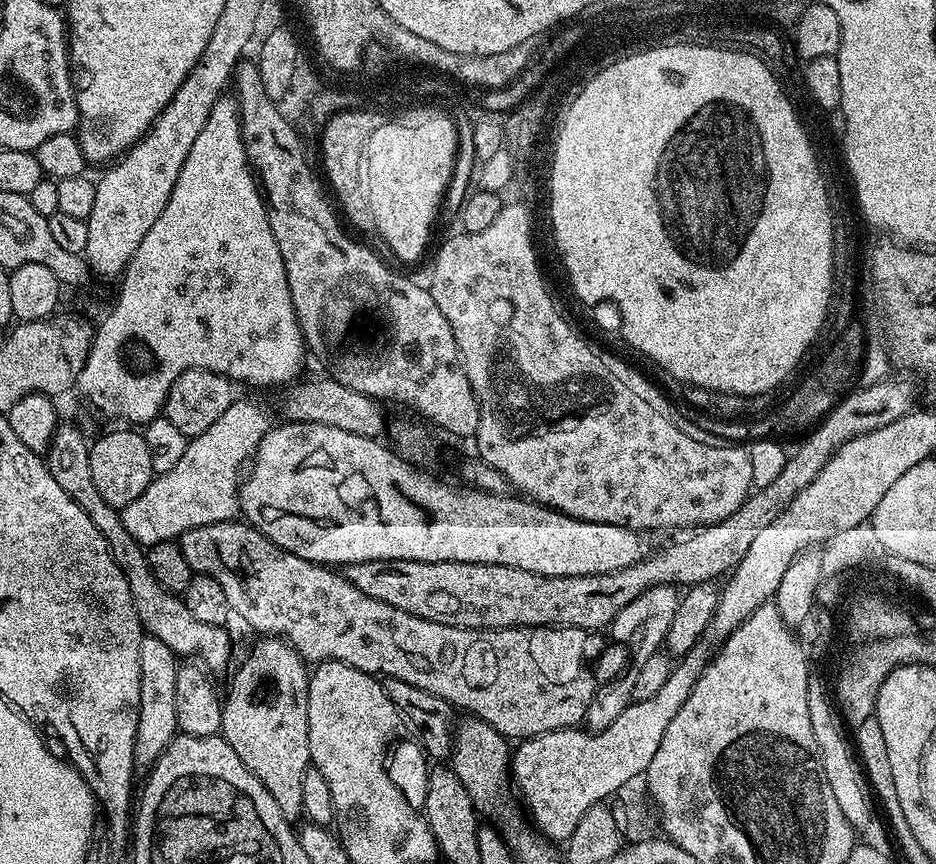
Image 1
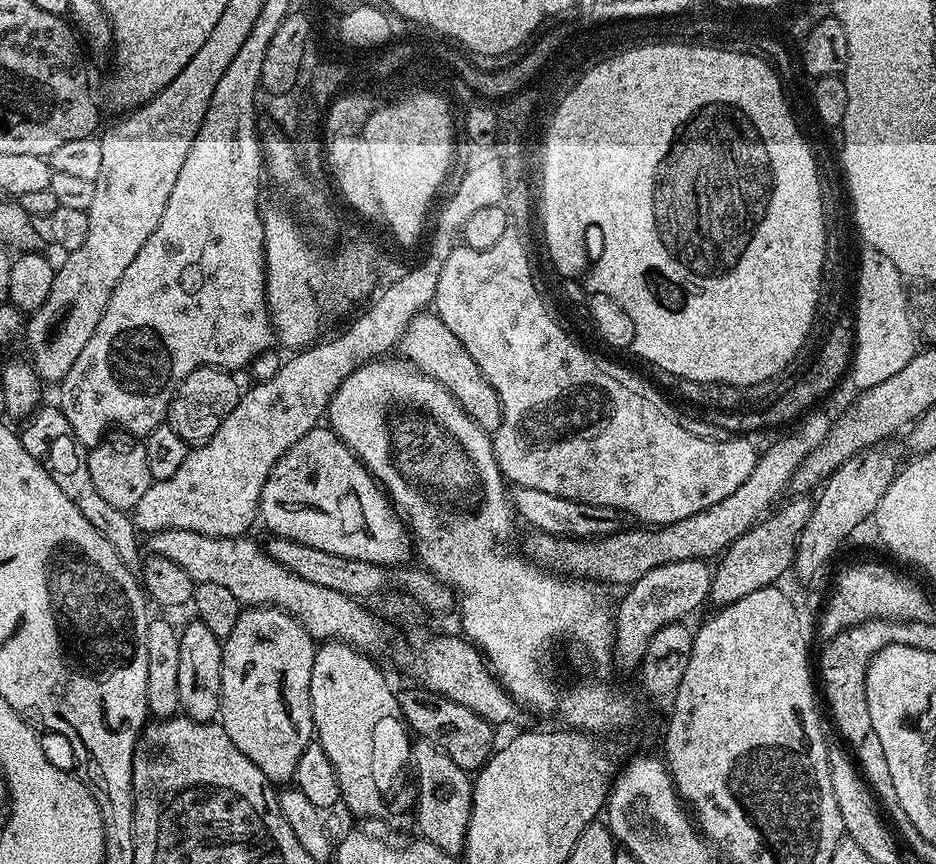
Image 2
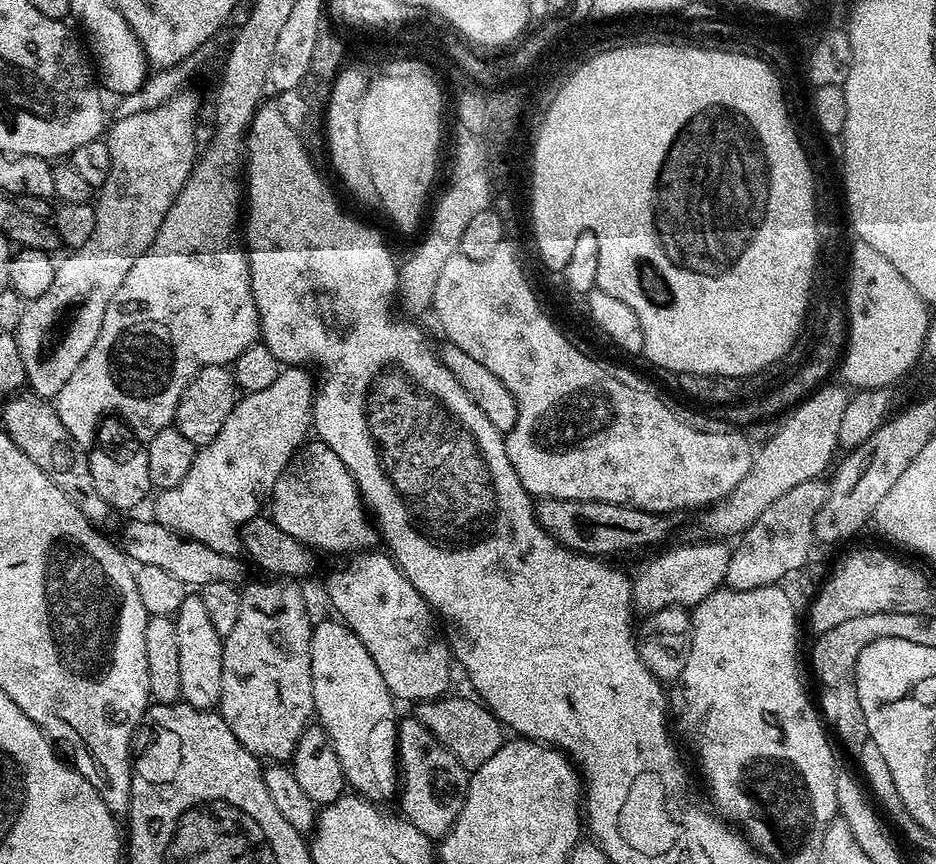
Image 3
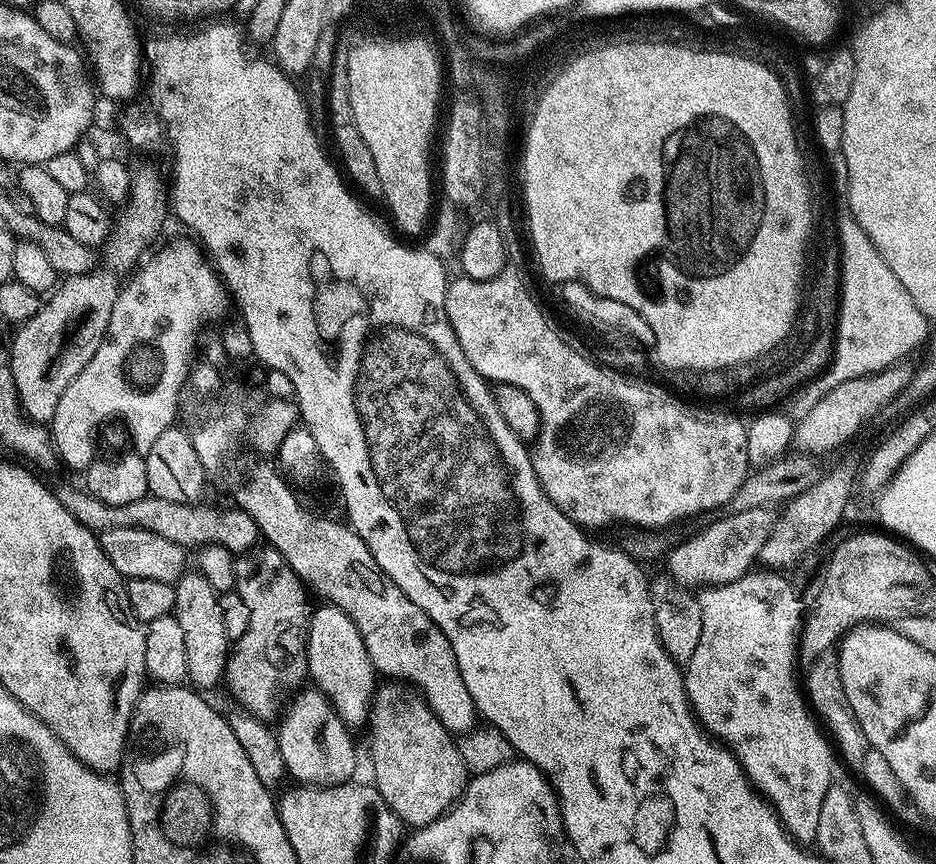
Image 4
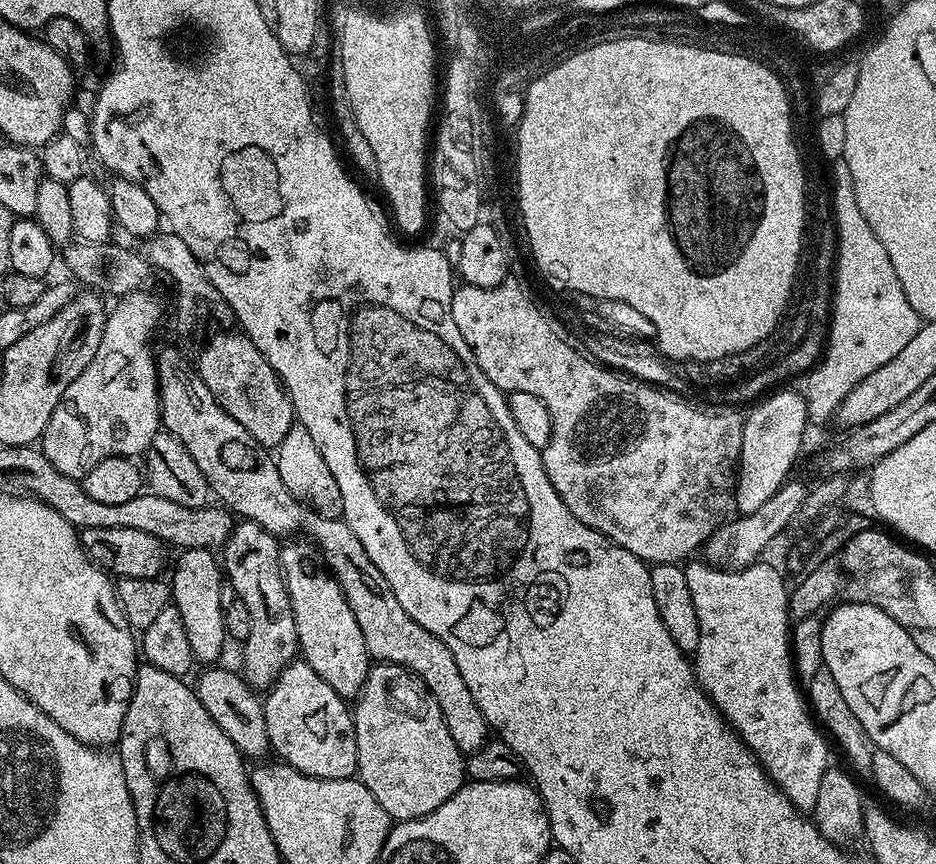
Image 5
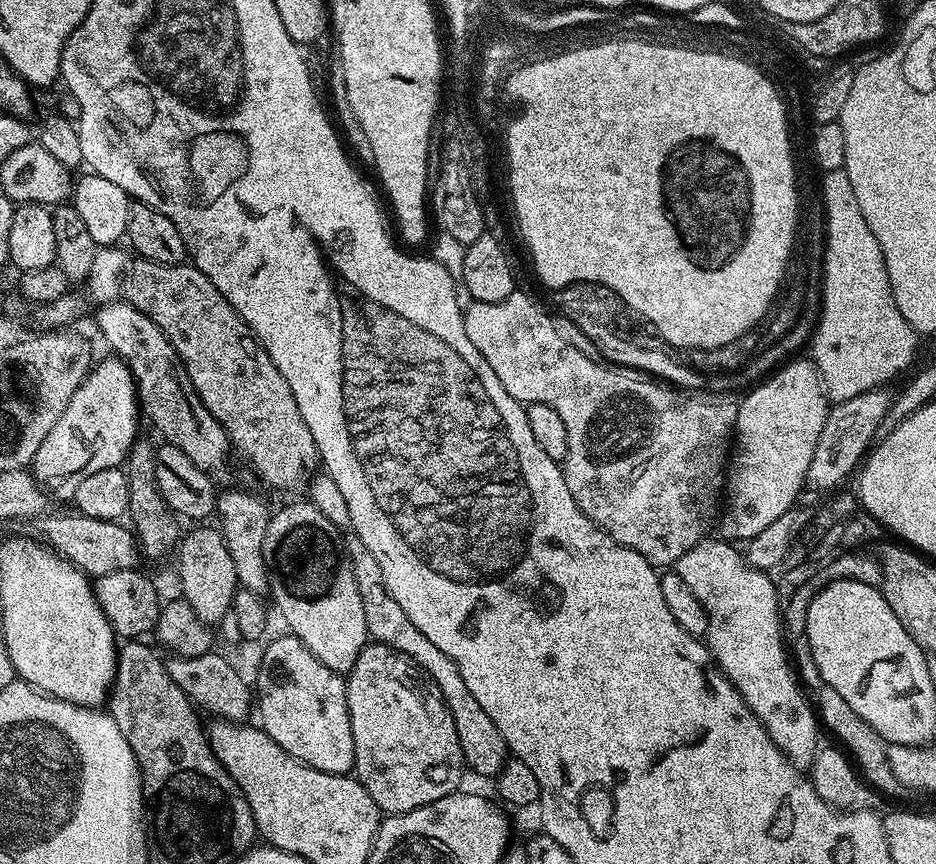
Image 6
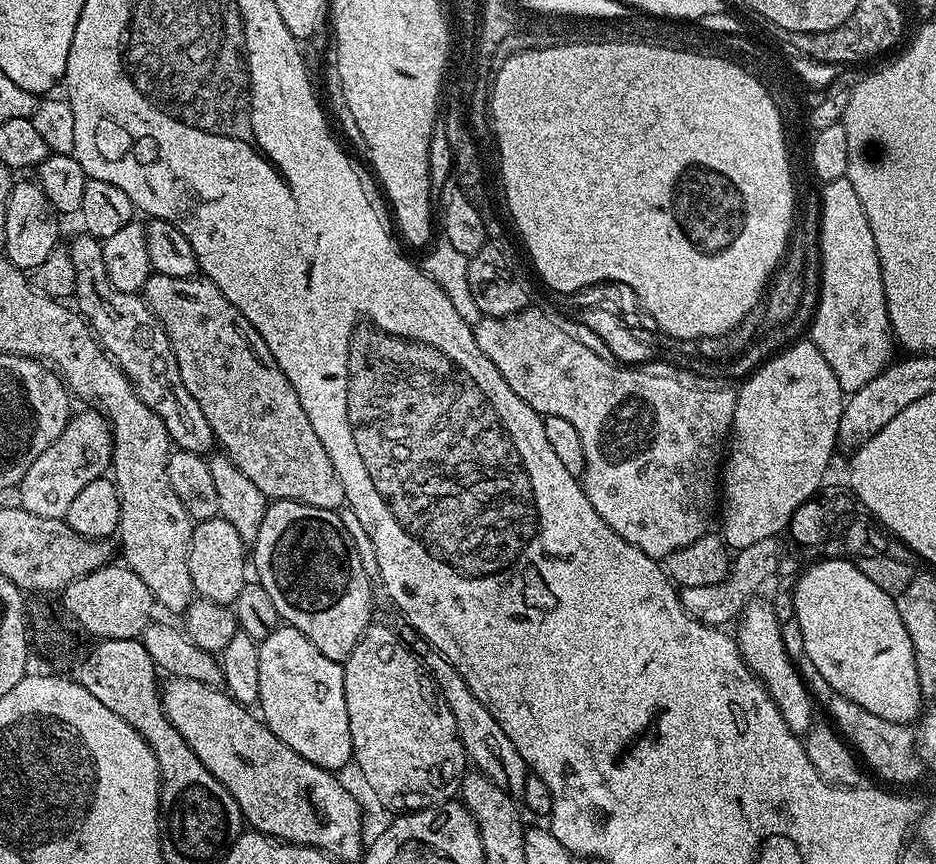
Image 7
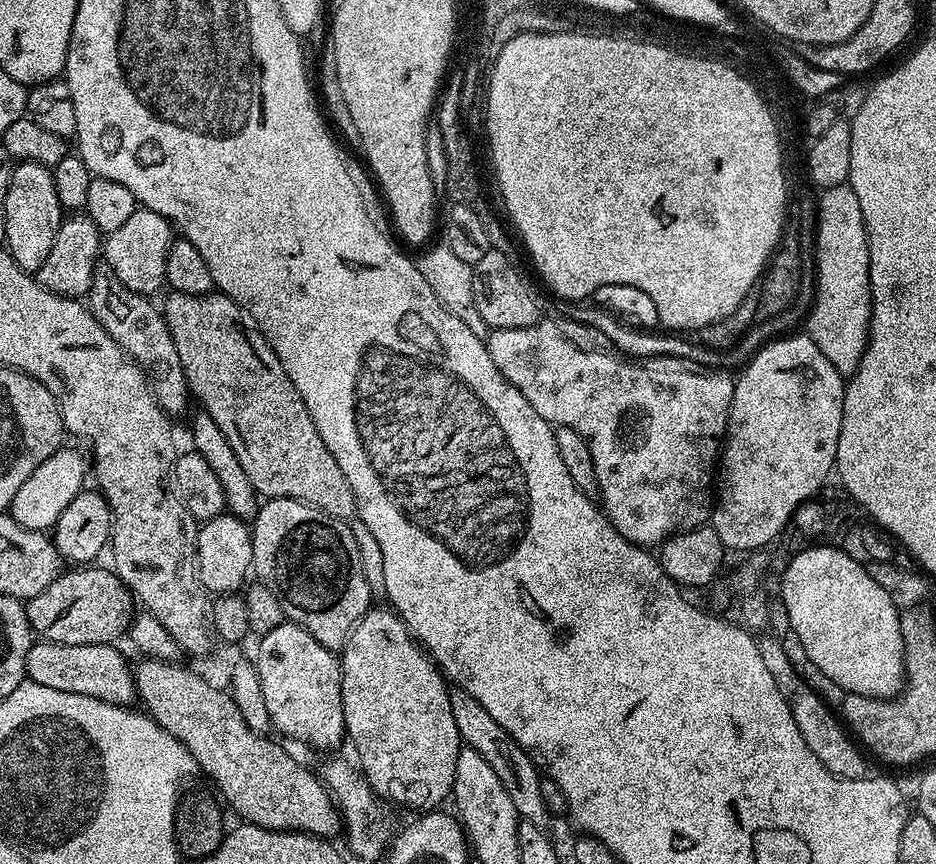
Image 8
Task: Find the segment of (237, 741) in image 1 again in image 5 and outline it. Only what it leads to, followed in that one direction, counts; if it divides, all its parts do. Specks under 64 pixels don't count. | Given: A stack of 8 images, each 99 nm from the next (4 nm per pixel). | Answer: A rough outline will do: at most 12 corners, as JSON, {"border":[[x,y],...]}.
{"border":[[241,519],[223,575],[250,610],[242,675],[271,688],[300,646],[281,541]]}

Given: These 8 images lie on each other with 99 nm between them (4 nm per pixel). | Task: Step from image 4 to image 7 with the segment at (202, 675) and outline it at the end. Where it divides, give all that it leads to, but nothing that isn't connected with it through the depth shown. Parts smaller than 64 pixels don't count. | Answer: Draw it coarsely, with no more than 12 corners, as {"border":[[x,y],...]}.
{"border":[[219,515],[193,523],[197,597],[235,605],[245,542]]}

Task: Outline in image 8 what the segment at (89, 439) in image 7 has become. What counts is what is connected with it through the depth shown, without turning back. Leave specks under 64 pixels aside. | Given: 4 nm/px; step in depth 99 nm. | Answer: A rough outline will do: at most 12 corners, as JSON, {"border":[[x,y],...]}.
{"border":[[68,446],[50,454],[14,494],[10,515],[55,529],[90,476]]}

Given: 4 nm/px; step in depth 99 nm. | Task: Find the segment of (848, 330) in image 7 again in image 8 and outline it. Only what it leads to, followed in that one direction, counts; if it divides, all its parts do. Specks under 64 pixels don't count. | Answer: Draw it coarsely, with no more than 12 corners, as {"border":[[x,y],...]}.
{"border":[[847,182],[815,213],[807,335],[848,378],[868,349],[868,228]]}

